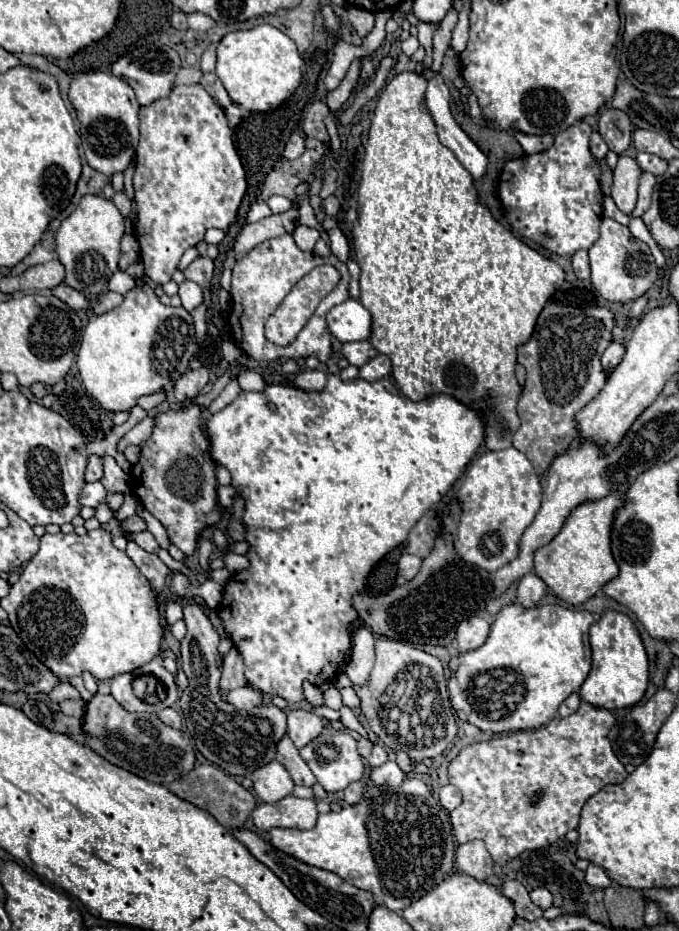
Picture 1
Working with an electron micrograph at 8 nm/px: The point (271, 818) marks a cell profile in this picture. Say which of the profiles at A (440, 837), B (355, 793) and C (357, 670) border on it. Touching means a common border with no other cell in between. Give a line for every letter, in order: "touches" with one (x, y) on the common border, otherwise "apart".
A: touches (296, 828)
B: apart
C: apart

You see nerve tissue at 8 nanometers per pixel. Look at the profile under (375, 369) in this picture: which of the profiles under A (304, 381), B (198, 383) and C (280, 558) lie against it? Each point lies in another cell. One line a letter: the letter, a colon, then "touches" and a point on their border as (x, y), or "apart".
A: apart
B: apart
C: touches (373, 380)

